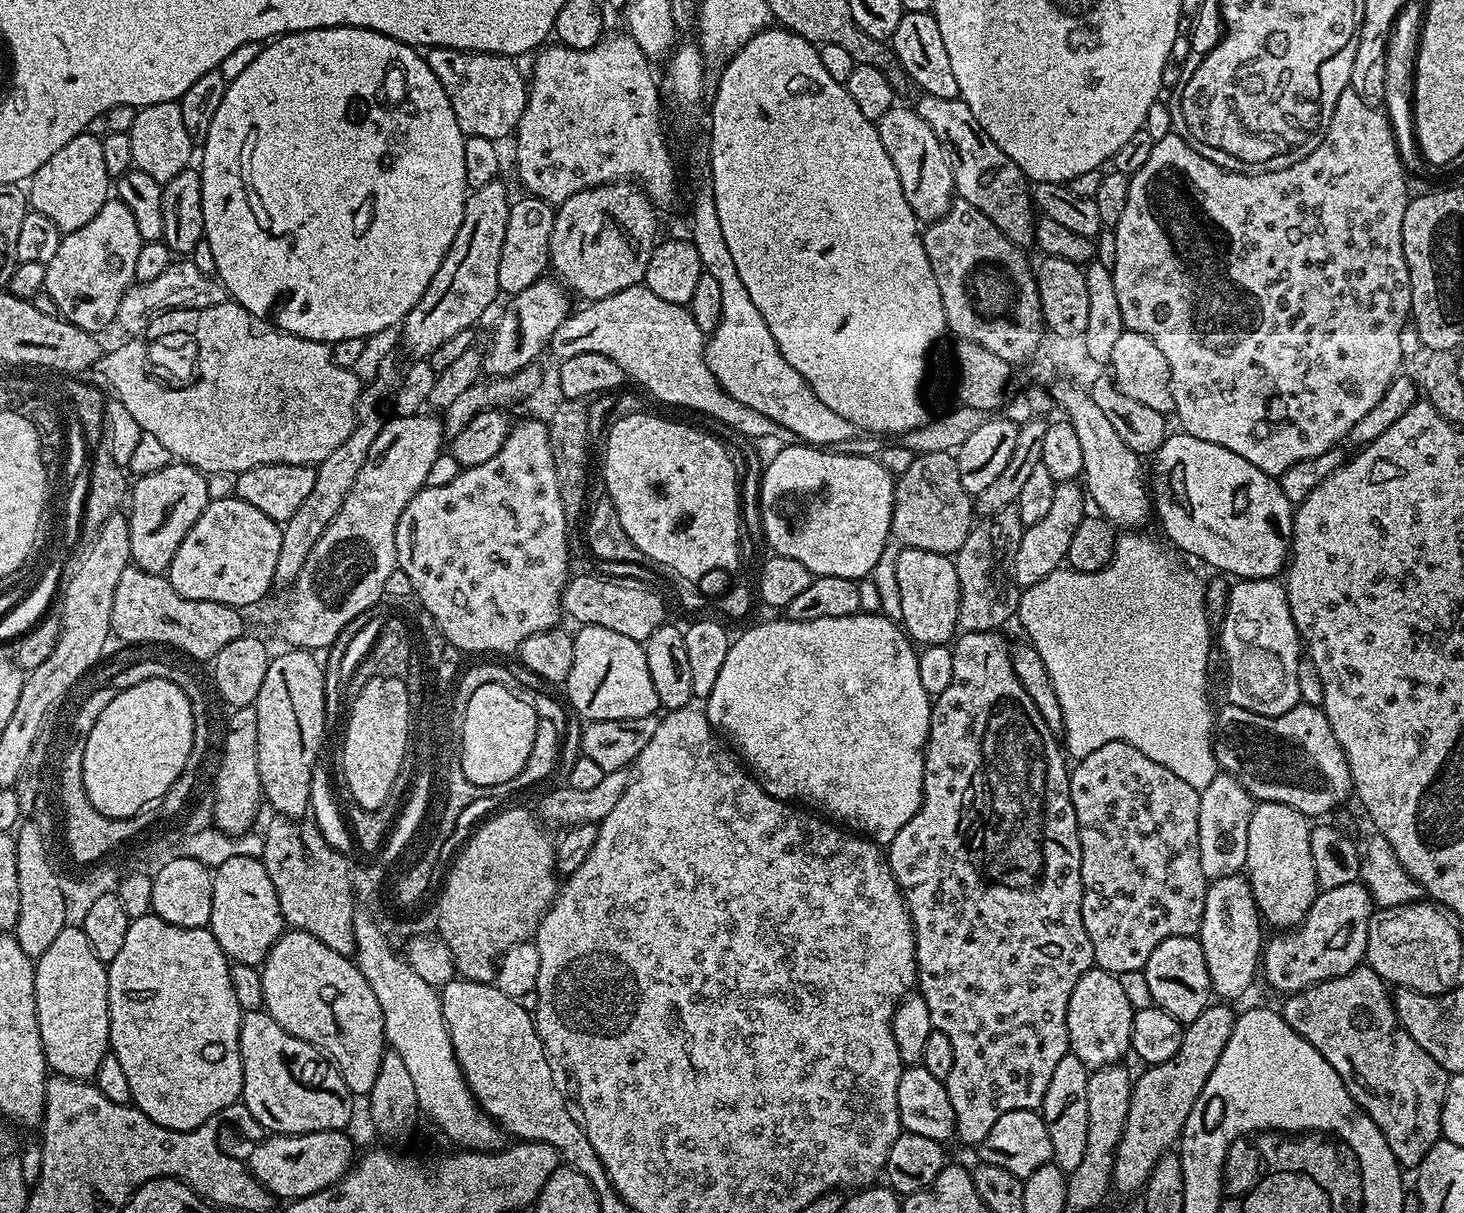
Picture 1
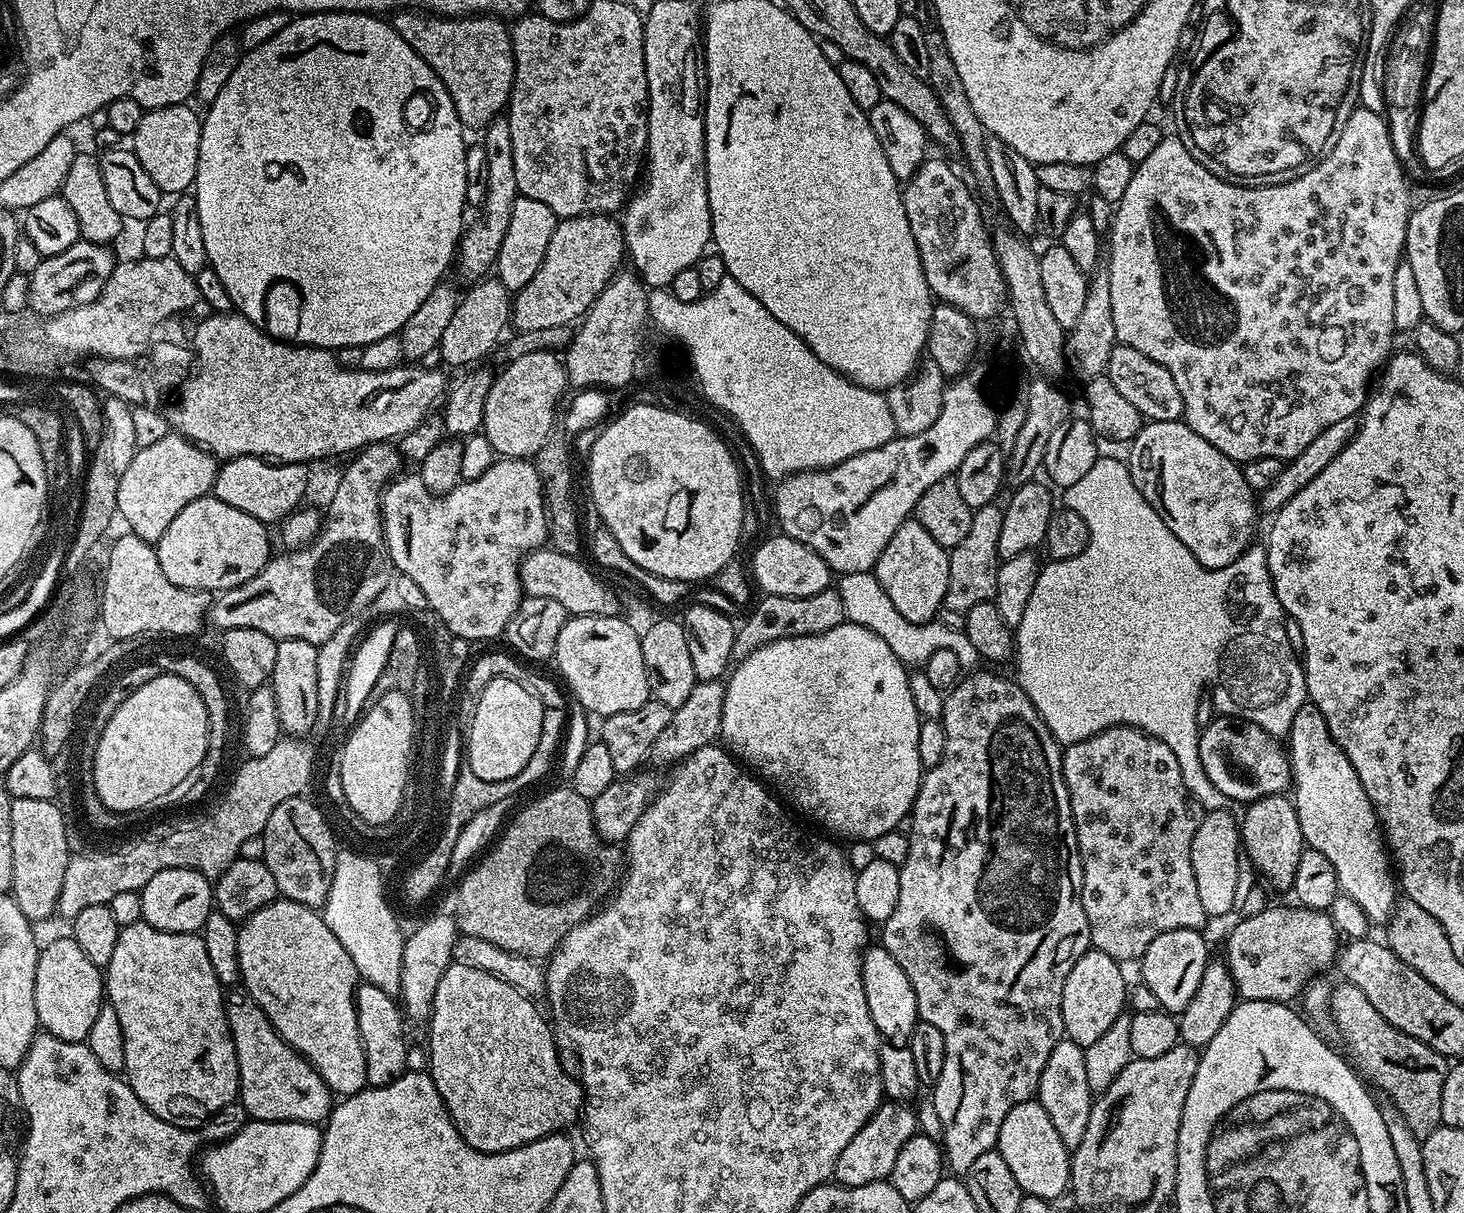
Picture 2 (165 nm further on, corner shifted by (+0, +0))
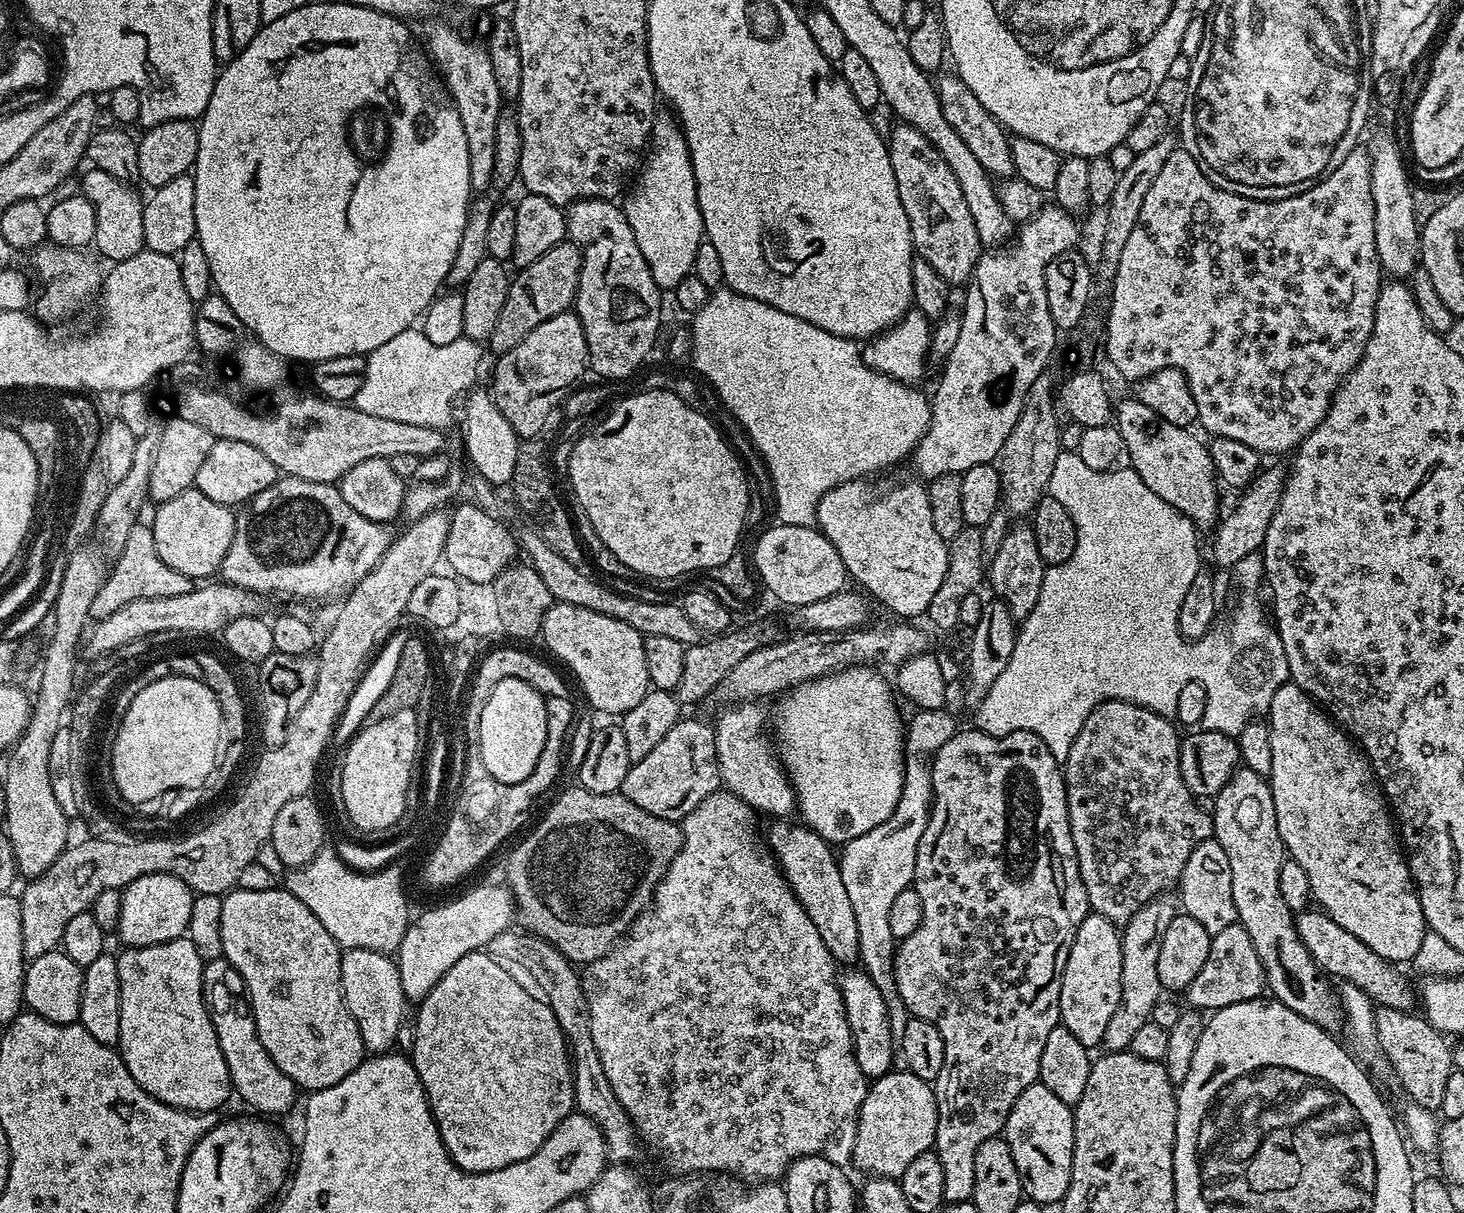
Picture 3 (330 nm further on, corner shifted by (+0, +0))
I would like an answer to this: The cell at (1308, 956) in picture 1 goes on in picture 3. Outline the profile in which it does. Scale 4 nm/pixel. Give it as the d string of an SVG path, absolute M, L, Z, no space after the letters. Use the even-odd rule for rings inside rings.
M1237 922L1226 926L1226 930L1218 930L1212 936L1210 954L1206 954L1206 962L1202 962L1202 970L1198 970L1194 982L1190 982L1190 986L1184 989L1182 996L1183 999L1188 999L1189 1009L1203 1010L1211 1014L1217 1008L1261 999L1265 992L1266 981L1262 962L1254 950L1250 934L1246 934L1246 930Z

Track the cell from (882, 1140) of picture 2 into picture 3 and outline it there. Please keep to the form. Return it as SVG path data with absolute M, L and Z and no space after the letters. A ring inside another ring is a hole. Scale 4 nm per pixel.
M893 1070L877 1077L857 1112L856 1128L853 1165L868 1172L864 1174L898 1180L910 1162L935 1145L937 1098L933 1085L907 1070Z

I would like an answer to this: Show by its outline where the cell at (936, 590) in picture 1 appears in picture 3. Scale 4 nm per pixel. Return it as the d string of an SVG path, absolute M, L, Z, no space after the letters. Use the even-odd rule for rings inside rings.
M863 479L851 480L834 486L821 498L816 507L819 531L838 550L845 573L853 576L869 597L897 612L897 617L923 617L948 569L948 544L934 530L928 489L923 483L900 484L881 496L872 496L864 484Z

